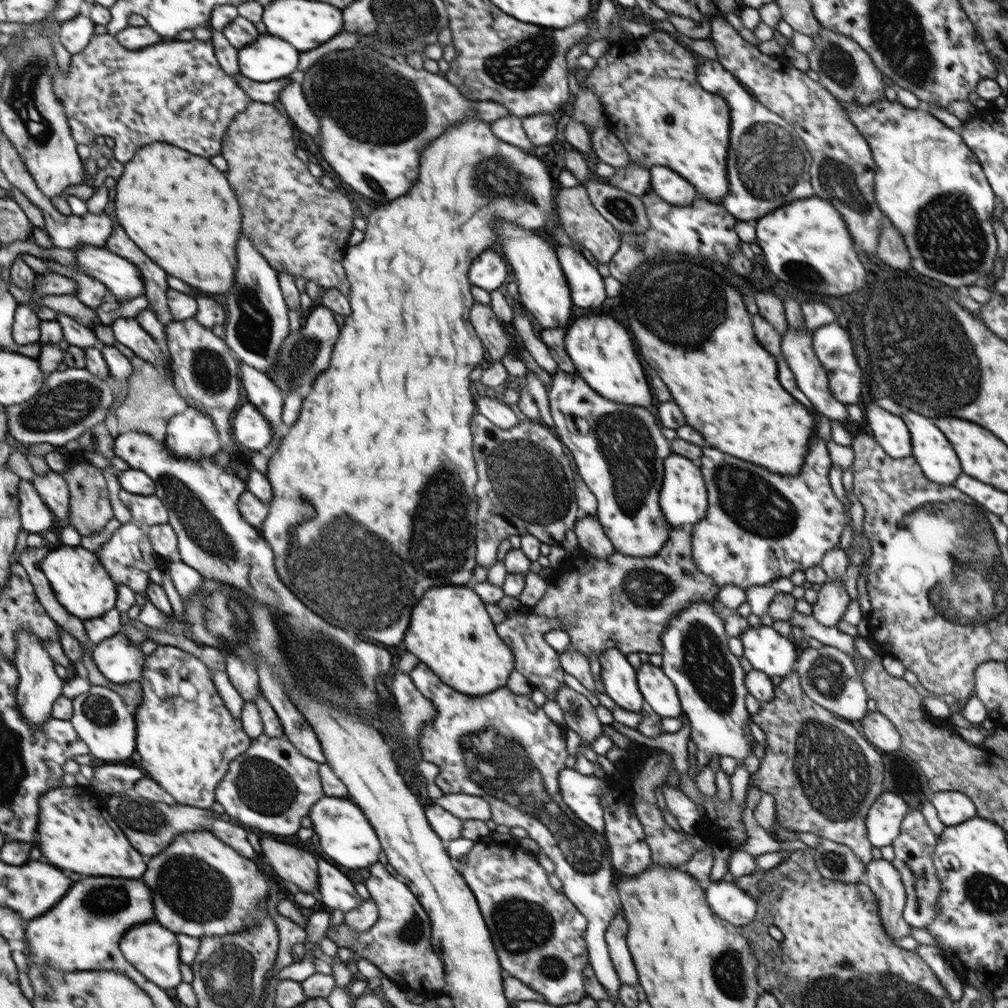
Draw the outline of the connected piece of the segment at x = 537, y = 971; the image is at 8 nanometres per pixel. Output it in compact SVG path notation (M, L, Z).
M478 842L466 857L462 858L460 865L456 865L456 870L464 877L478 902L505 974L539 992L546 1002L554 1006L577 1003L588 996L584 989L583 975L583 968L589 962L584 938L587 929L586 917L563 892L552 888L549 874L536 855L523 848L512 850L499 843L488 845Z

